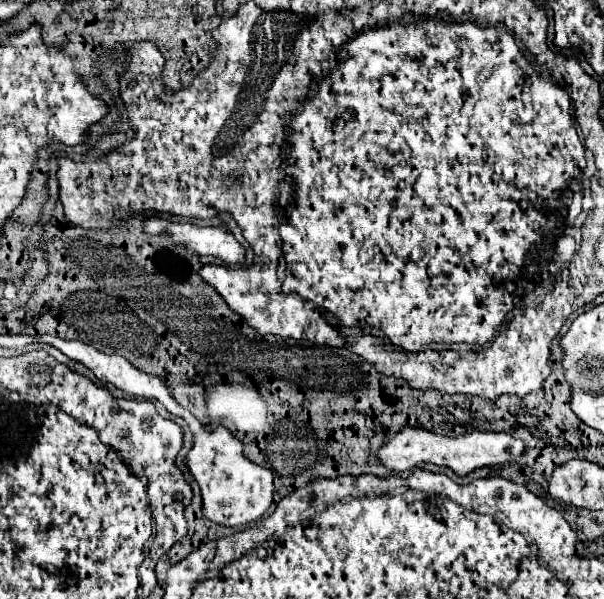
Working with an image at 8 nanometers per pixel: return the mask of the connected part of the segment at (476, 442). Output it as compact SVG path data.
M403 428L401 432L397 432L391 438L391 442L387 442L379 450L379 458L381 458L383 466L387 466L391 470L409 470L421 462L431 462L431 464L447 466L455 474L465 476L465 474L473 472L475 468L513 462L523 452L525 452L523 442L519 438L513 438L507 432L479 432L479 430L475 430L469 434L461 434L461 436L441 436L441 434L421 430L421 428Z

